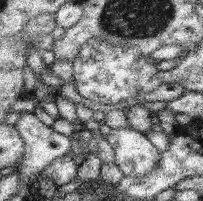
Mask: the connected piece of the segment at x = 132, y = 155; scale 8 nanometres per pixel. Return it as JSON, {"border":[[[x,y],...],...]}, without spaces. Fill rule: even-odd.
{"border":[[[113,128],[107,134],[107,144],[113,148],[115,164],[123,176],[145,176],[157,166],[159,152],[135,130]]]}

